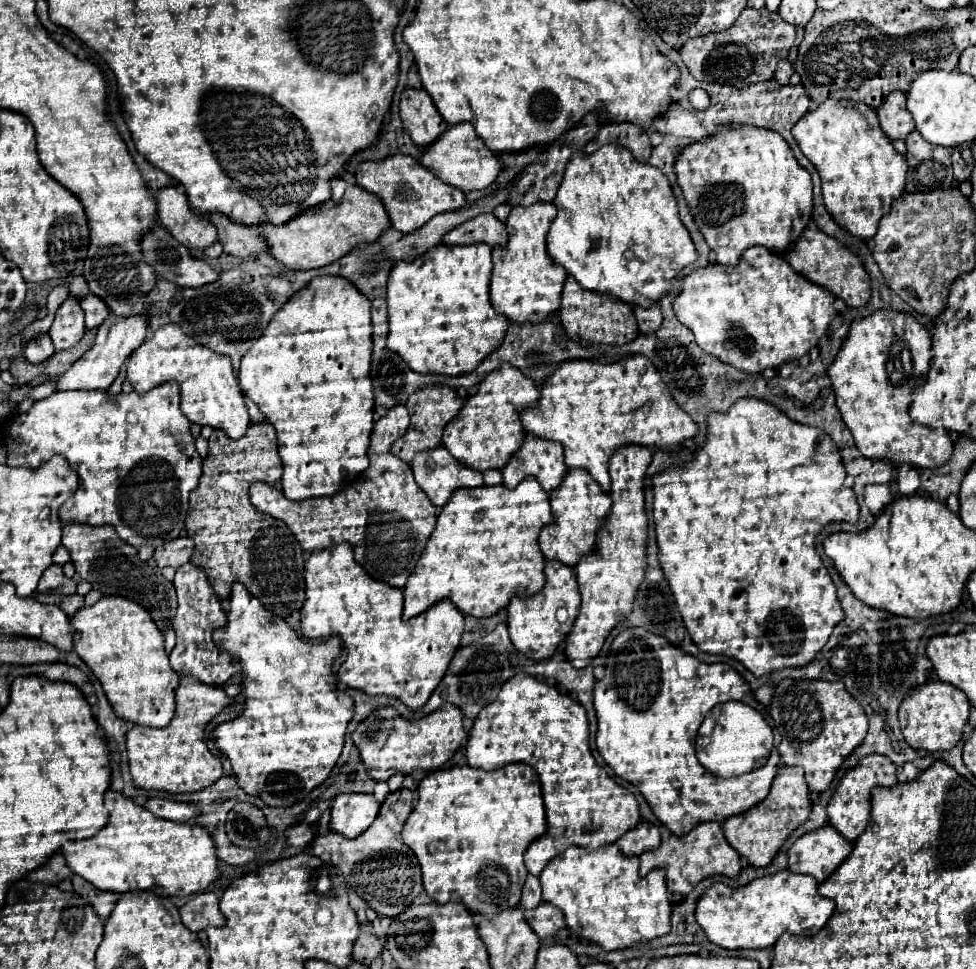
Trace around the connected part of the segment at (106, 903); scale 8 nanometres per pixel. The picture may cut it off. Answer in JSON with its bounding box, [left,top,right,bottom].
[84,889,120,919]

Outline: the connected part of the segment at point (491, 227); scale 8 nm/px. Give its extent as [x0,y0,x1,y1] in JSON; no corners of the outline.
[442,213,508,247]

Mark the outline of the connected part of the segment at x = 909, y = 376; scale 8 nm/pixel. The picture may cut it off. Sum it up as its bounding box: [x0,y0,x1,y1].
[828,309,954,469]

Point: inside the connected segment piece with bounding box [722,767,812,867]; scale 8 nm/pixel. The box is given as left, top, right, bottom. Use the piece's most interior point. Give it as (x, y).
(758, 834)

